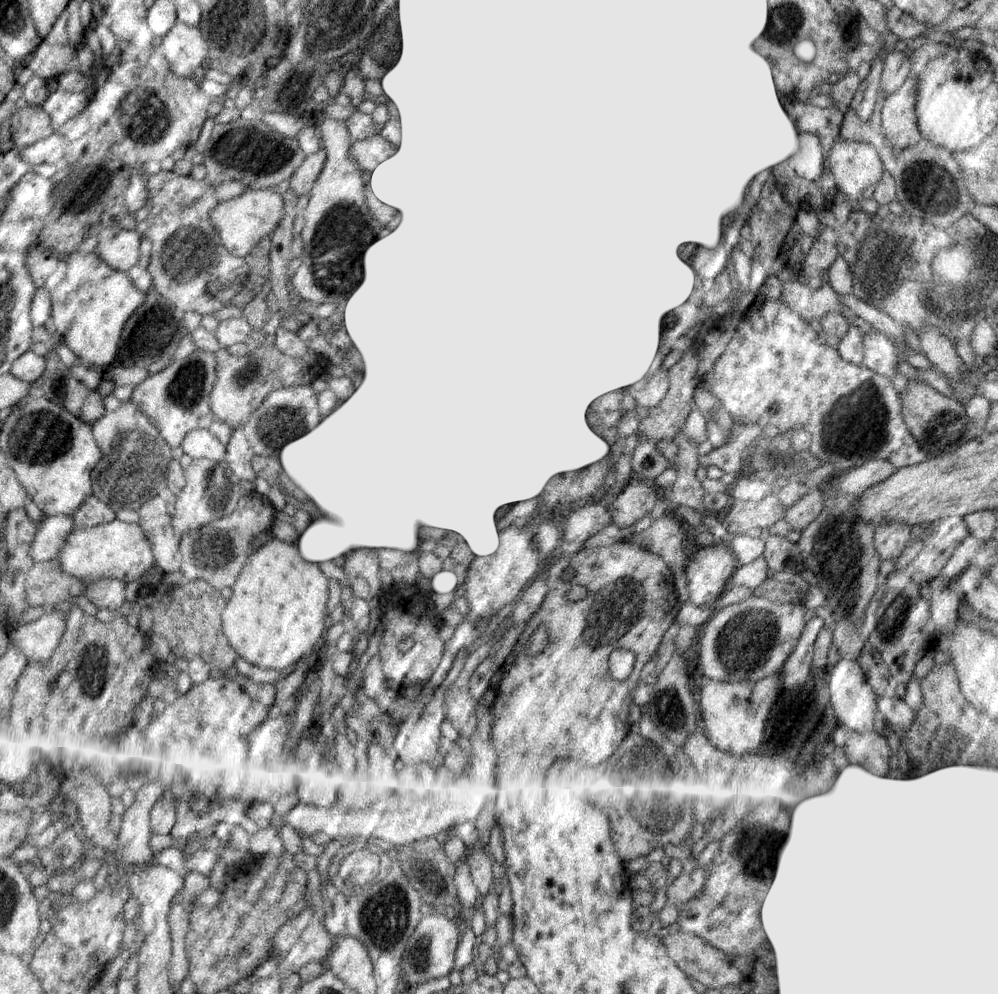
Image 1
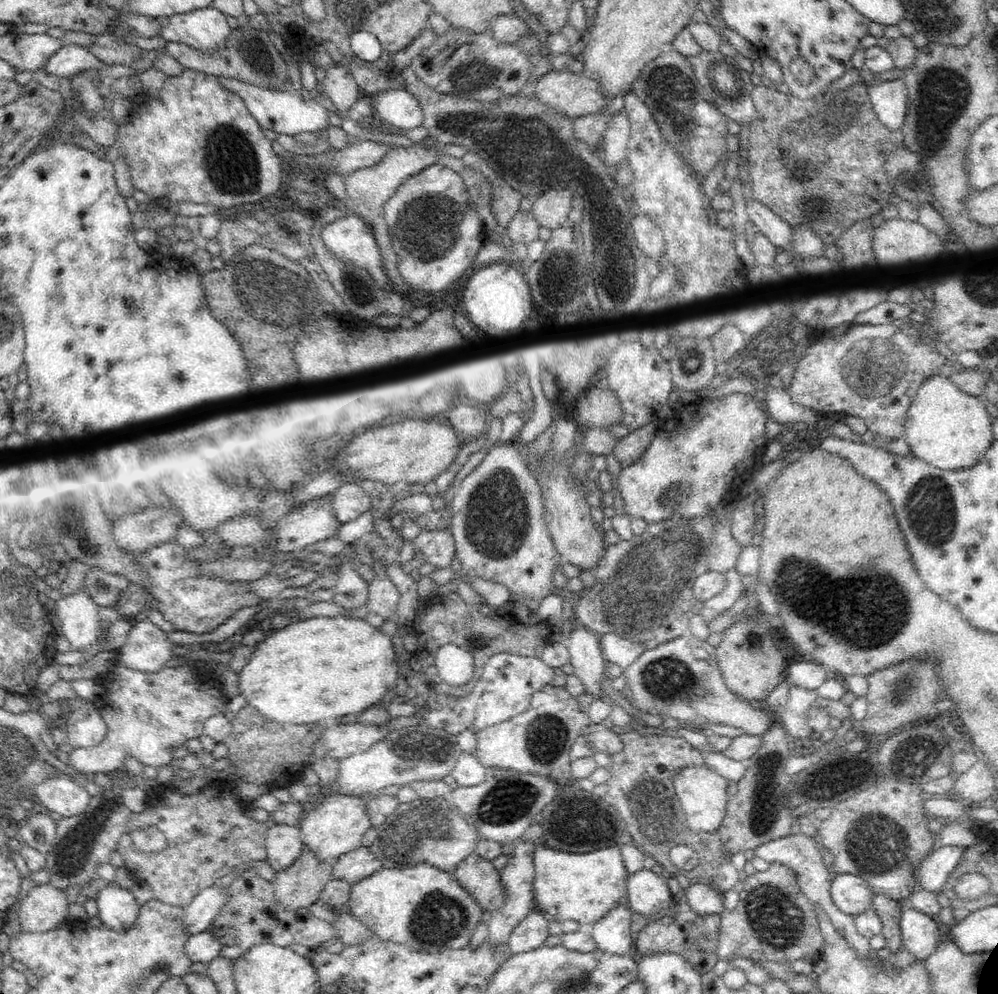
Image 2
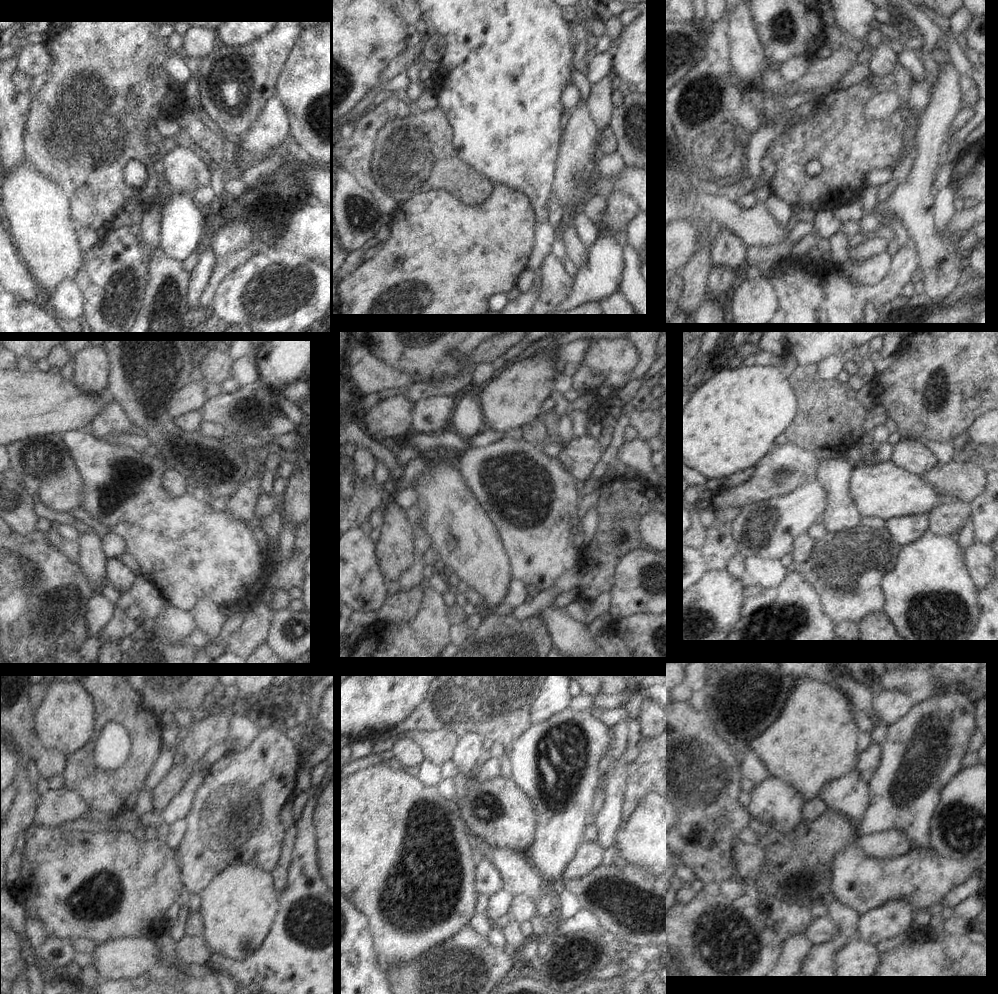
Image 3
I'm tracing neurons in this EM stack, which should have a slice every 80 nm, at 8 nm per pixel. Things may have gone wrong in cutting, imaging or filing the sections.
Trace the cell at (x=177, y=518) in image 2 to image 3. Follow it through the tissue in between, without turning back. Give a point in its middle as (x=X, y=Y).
(x=671, y=248)

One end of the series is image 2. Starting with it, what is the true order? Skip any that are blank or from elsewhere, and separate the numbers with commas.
2, 3, 1

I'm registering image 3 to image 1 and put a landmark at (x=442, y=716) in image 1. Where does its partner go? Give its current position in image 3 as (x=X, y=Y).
(x=571, y=278)

